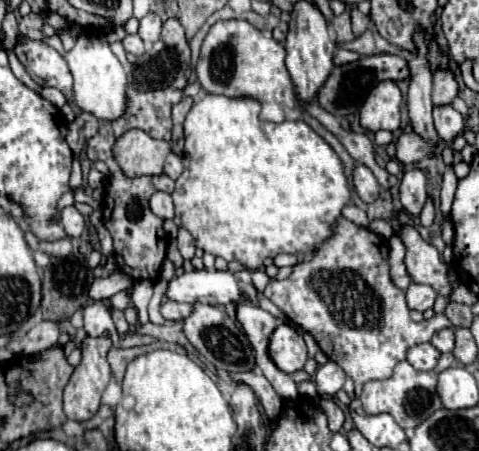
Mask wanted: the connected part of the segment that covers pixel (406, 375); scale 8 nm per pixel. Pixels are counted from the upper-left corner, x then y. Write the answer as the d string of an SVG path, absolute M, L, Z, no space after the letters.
M404 360L394 368L394 374L388 380L370 380L364 384L362 396L360 396L362 408L366 414L386 412L398 422L400 428L410 430L442 408L442 402L436 392L436 384L438 384L438 378L434 372L420 372Z

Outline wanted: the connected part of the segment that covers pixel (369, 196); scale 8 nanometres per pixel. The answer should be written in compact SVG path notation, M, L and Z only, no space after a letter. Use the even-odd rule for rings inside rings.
M356 164L354 172L352 172L352 180L354 180L354 188L358 192L358 196L364 202L374 202L380 194L380 184L376 180L376 176L372 174L370 168L366 168L364 164Z

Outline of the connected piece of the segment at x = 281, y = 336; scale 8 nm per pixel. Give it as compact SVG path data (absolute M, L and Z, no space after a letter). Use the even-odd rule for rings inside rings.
M278 324L274 336L270 338L270 358L274 360L274 364L278 364L278 368L290 374L304 368L308 350L304 338L294 326Z

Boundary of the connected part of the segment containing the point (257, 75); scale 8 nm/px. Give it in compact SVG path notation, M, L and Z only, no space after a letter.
M222 20L210 28L202 44L196 74L206 92L224 96L254 96L262 104L262 120L282 122L286 110L296 106L296 94L284 58L284 46L274 38L266 38L250 22Z

